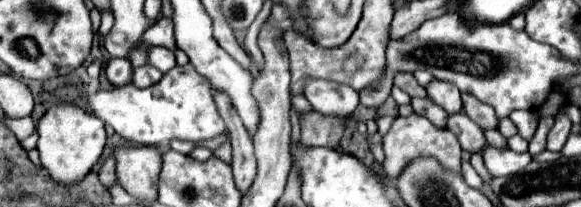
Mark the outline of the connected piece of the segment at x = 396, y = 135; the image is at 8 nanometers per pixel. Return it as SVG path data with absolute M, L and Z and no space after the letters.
M411 114L407 118L401 118L401 116L395 118L389 132L383 136L383 148L385 148L383 172L387 178L397 178L405 170L405 166L409 166L409 162L421 156L435 158L447 170L461 174L461 146L459 146L457 136L449 132L447 128L433 126L429 120L425 120L419 114Z

